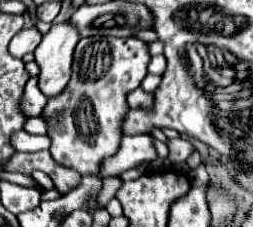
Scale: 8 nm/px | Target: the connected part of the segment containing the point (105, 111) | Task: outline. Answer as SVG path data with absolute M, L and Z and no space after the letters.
M91 36L81 38L75 56L73 56L73 76L69 86L57 98L51 98L43 108L43 120L47 122L47 136L51 138L51 154L61 166L73 166L81 170L81 174L89 174L89 170L99 170L101 158L115 154L121 142L121 118L125 116L127 92L135 90L147 74L147 64L151 56L147 52L147 44L137 38L117 38L117 36Z

